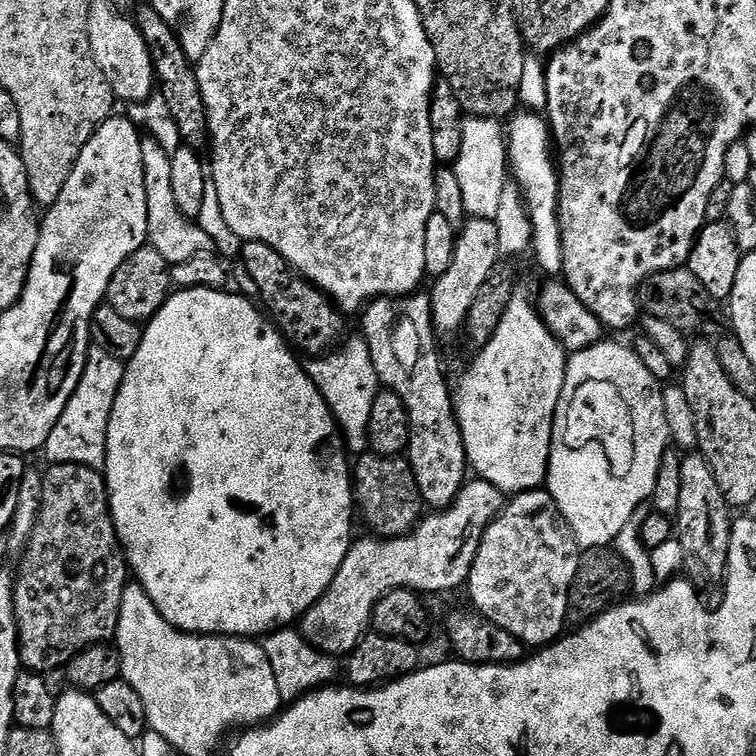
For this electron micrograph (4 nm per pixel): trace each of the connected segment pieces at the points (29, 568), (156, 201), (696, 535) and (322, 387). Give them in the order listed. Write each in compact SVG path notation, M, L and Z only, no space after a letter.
M53 464L43 473L42 502L38 522L20 560L20 576L14 580L14 610L20 635L20 663L25 669L49 674L63 669L79 652L95 644L107 644L116 635L122 594L130 583L130 569L108 505L108 481L95 468L77 464Z
M151 138L141 139L142 166L144 167L144 181L146 182L146 218L148 219L147 243L162 258L166 258L168 265L181 264L192 260L195 256L205 255L212 244L208 232L196 225L195 219L183 216L178 210L178 202L174 202L174 177L170 171L171 155Z
M699 454L685 455L682 459L682 495L678 498L674 517L674 536L682 546L683 571L697 589L704 590L707 584L719 585L725 579L733 523L733 513L726 498L722 498L722 490L718 490L718 478L714 478L714 470L710 470L706 458Z
M363 338L347 340L345 339L339 347L323 356L309 359L306 371L308 377L314 382L314 386L318 386L326 406L332 411L347 451L352 454L364 454L369 451L370 406L374 406L374 398L381 387L381 382L376 376L370 350Z

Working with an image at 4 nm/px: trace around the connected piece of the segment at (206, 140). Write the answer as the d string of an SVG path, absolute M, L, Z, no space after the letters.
M144 2L144 5L134 13L134 19L146 42L146 50L150 50L150 62L156 75L156 88L158 93L166 98L167 109L178 126L183 147L207 149L210 144L210 133L206 102L202 98L202 86L198 82L196 64L190 58L186 58L186 50L182 50L179 31L166 23L158 14L158 10L154 10L148 2Z

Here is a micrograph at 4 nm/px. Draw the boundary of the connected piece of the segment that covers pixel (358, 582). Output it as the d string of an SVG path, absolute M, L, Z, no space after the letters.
M472 478L464 483L451 506L425 515L408 535L388 539L357 539L349 548L346 558L342 558L342 566L338 566L338 574L334 574L334 582L330 582L326 594L322 594L322 598L318 598L318 602L314 602L314 606L310 606L310 610L306 610L304 615L299 617L298 631L320 652L333 658L344 658L369 635L374 606L378 606L378 602L390 590L410 588L413 592L429 594L428 592L452 592L455 588L463 589L474 566L478 546L482 546L486 530L504 509L505 503L505 493L500 492L490 482Z

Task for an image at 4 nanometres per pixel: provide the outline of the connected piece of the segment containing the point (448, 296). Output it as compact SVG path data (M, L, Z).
M468 218L464 227L460 229L456 238L454 260L450 262L450 270L446 274L435 277L433 288L430 288L432 297L432 323L436 325L437 333L459 333L468 317L468 311L474 298L471 293L478 290L490 278L490 274L501 263L502 257L498 248L498 226L494 220Z

